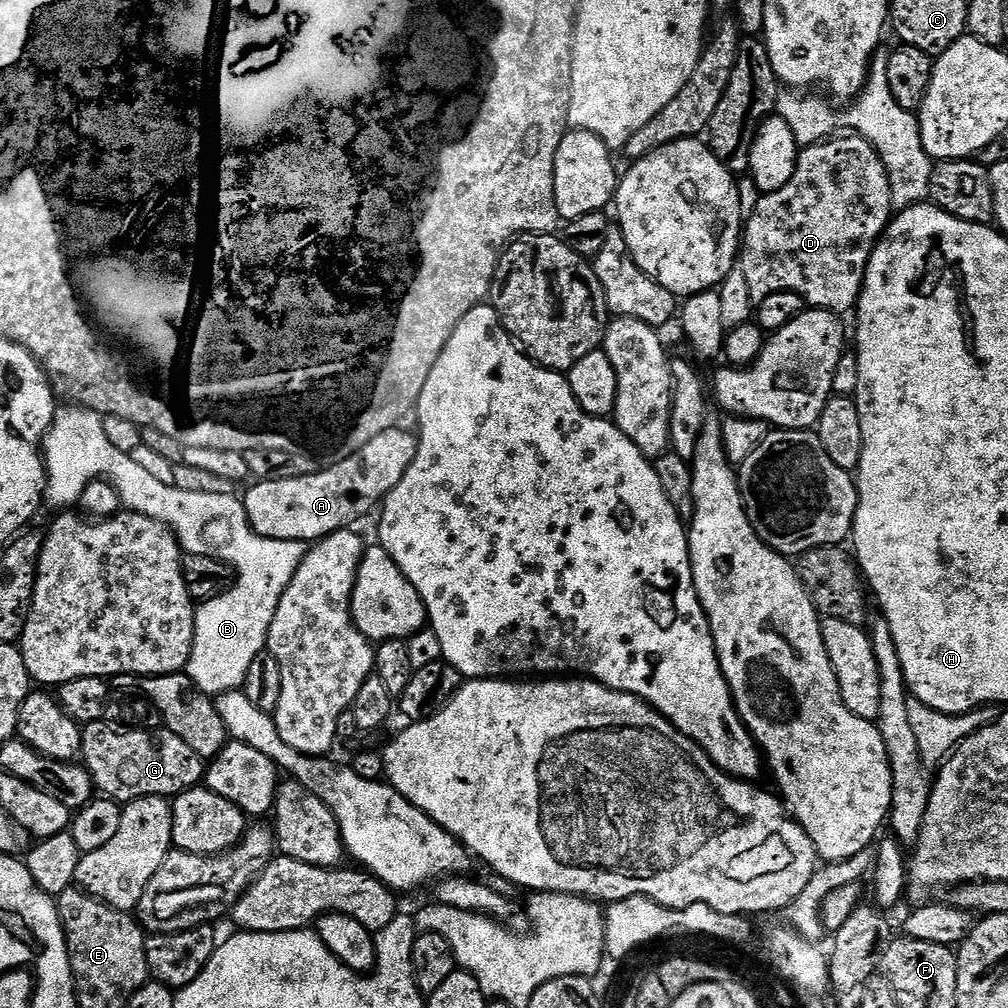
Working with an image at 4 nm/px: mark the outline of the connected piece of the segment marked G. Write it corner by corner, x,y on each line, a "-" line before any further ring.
107,719
83,725
80,756
84,767
92,776
95,791
101,797
115,800
121,805
147,796
175,798
179,792
197,787
203,781
206,771
206,761
198,754
194,754
194,750
190,750
190,746
186,746
186,742
182,742
182,738
178,738
178,734
168,731
167,728
163,726
155,730
145,727
122,728
109,724

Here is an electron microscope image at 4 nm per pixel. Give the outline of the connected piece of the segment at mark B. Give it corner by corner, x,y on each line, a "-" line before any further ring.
64,406
57,411
42,445
44,471
48,473
47,503
49,505
52,503
56,510
67,509
79,501
82,490
86,490
90,481
108,480
118,492
121,505
127,511
137,512
146,518
162,522
176,535
177,542
187,555
209,556
228,565
234,573
232,587
213,600
203,601
196,608
196,633
186,674
192,679
194,686
198,686
198,690
213,698
223,692
243,689
246,670
250,670
250,662
254,662
259,652
265,651
270,622
274,622
280,595
292,581
292,573
307,554
309,545
303,540
271,540
255,532
244,509
244,501
239,495
231,496
228,492
195,492
192,488
180,488
181,486
176,484
166,486
163,482
158,482
158,478
153,478
147,470
137,466
131,454
117,450
108,441
106,430
102,430
103,421
104,417
100,413
91,412
89,408

